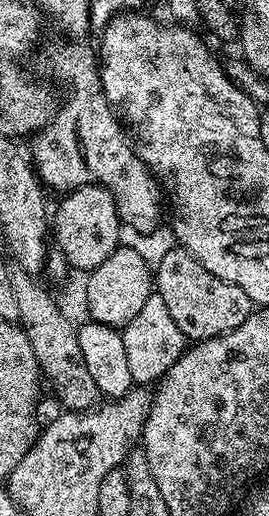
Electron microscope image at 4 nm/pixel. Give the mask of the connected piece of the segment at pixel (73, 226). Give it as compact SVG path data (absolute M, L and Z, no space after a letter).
M91 185L78 187L76 191L66 192L62 196L59 208L53 211L53 243L58 254L67 262L68 268L75 267L82 273L90 273L113 253L119 242L119 214L115 199L104 187Z

